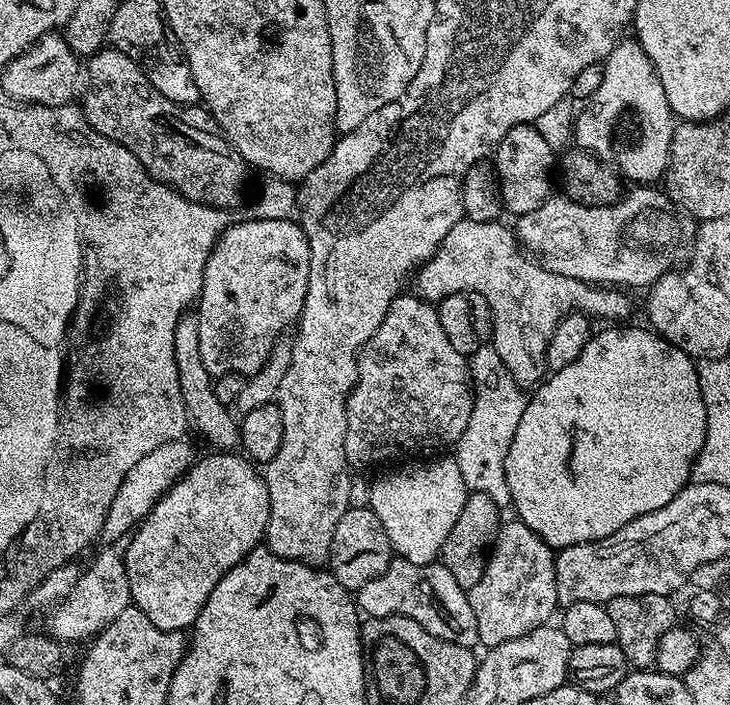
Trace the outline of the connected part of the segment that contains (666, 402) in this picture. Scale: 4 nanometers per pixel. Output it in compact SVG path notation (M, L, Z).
M608 326L605 327L608 328L605 332L597 331L595 335L593 334L590 338L590 342L586 342L586 350L582 350L582 354L578 354L578 358L574 358L574 362L570 362L570 366L562 366L562 370L551 373L551 375L549 375L547 379L533 391L537 391L533 396L531 393L530 399L525 403L524 409L522 410L522 422L518 422L518 430L514 430L514 442L506 454L506 470L504 473L506 474L506 482L510 486L510 494L512 495L511 507L513 509L516 508L515 515L524 524L528 524L530 530L537 532L543 540L549 541L553 549L556 550L569 548L582 540L601 540L602 538L606 538L608 533L613 532L614 530L622 530L622 526L624 524L629 524L634 516L650 514L654 509L666 506L666 502L670 502L670 498L673 494L679 492L683 485L689 483L692 474L690 462L698 458L698 454L704 445L704 439L706 438L706 430L704 429L704 399L702 398L702 390L698 386L699 378L696 373L696 364L690 362L690 357L688 357L683 350L674 348L669 340L664 340L651 330L645 330L645 332L631 332L628 328L620 327L624 326Z

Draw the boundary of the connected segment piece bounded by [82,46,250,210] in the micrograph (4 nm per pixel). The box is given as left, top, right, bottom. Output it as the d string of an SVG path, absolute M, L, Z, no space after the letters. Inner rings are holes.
M104 46L87 61L82 96L83 92L82 111L90 126L106 138L126 146L126 150L130 150L130 154L138 158L144 170L152 173L154 180L161 180L165 186L175 188L189 200L219 206L224 210L234 207L243 198L244 183L248 180L250 166L223 132L213 130L216 128L216 119L211 112L203 106L170 102L170 98L158 94L158 90L150 86L150 78L146 78L139 66L117 48Z

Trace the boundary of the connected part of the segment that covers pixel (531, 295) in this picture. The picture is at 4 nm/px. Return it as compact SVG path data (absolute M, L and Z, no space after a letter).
M467 218L460 219L460 221L450 230L450 234L446 234L446 238L444 241L442 241L439 248L437 248L435 254L433 254L433 256L431 256L425 264L420 265L414 276L414 280L416 279L417 288L415 288L415 291L419 293L423 299L429 302L439 302L444 299L446 295L446 287L444 288L444 284L452 284L448 286L455 286L457 289L466 292L477 292L478 294L482 294L482 298L486 298L486 302L492 311L492 335L494 337L495 347L497 349L504 350L500 352L500 357L504 363L504 369L510 370L512 379L515 380L517 384L521 386L529 386L528 384L532 384L531 386L536 386L539 385L546 376L546 350L550 346L550 338L554 334L556 327L562 323L565 316L567 316L569 312L573 310L583 310L588 314L597 312L602 319L608 320L604 322L620 322L623 321L620 319L622 319L623 316L628 312L628 300L623 296L622 293L620 293L623 291L613 290L608 286L593 286L582 280L575 280L574 278L563 276L562 274L554 274L548 268L544 267L543 264L533 259L531 255L525 254L514 235L513 229L511 227L503 228L502 225L503 223L500 222L474 222L473 220L469 220Z

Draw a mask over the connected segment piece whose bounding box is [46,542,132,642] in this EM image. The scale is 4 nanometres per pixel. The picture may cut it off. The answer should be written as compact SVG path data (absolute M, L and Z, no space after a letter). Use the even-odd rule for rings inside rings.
M117 542L103 548L100 557L88 569L84 568L79 573L68 596L47 613L49 616L46 632L55 640L87 641L100 633L107 624L114 622L114 618L118 618L118 614L122 614L122 610L126 610L132 604L128 575L124 569L125 545Z

